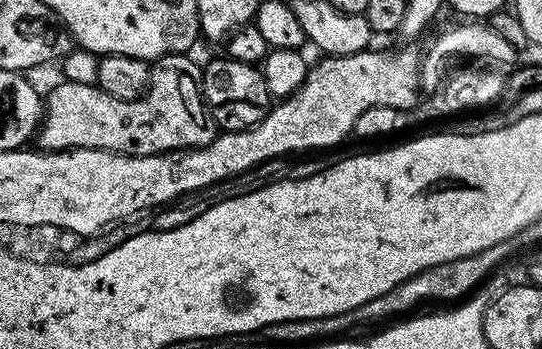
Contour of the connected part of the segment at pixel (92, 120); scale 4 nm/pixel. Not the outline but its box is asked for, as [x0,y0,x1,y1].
[38,54,217,155]

